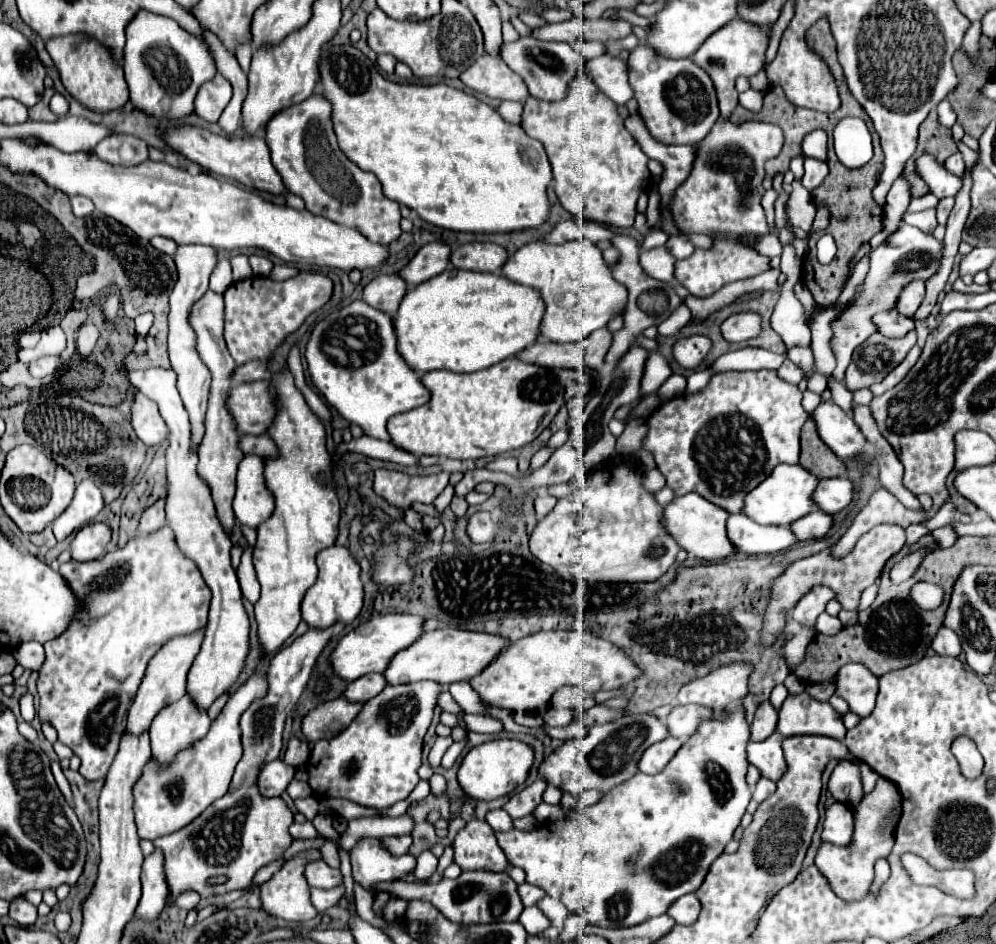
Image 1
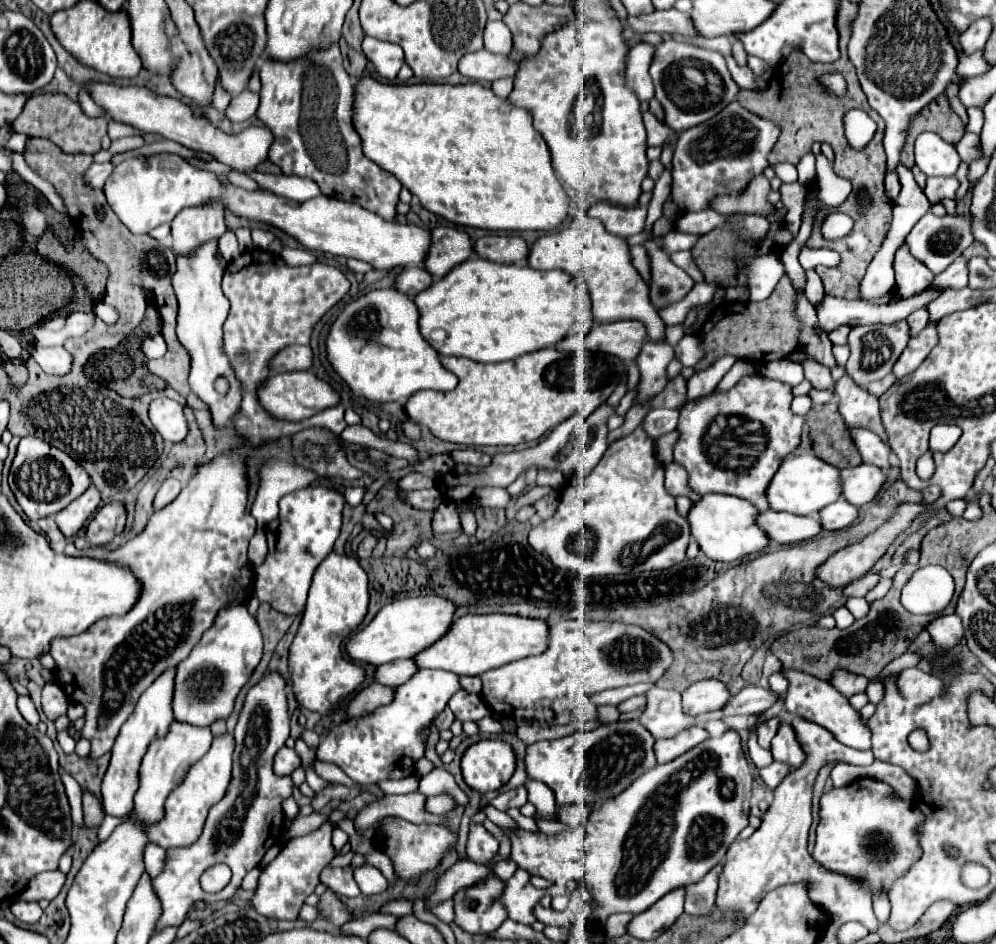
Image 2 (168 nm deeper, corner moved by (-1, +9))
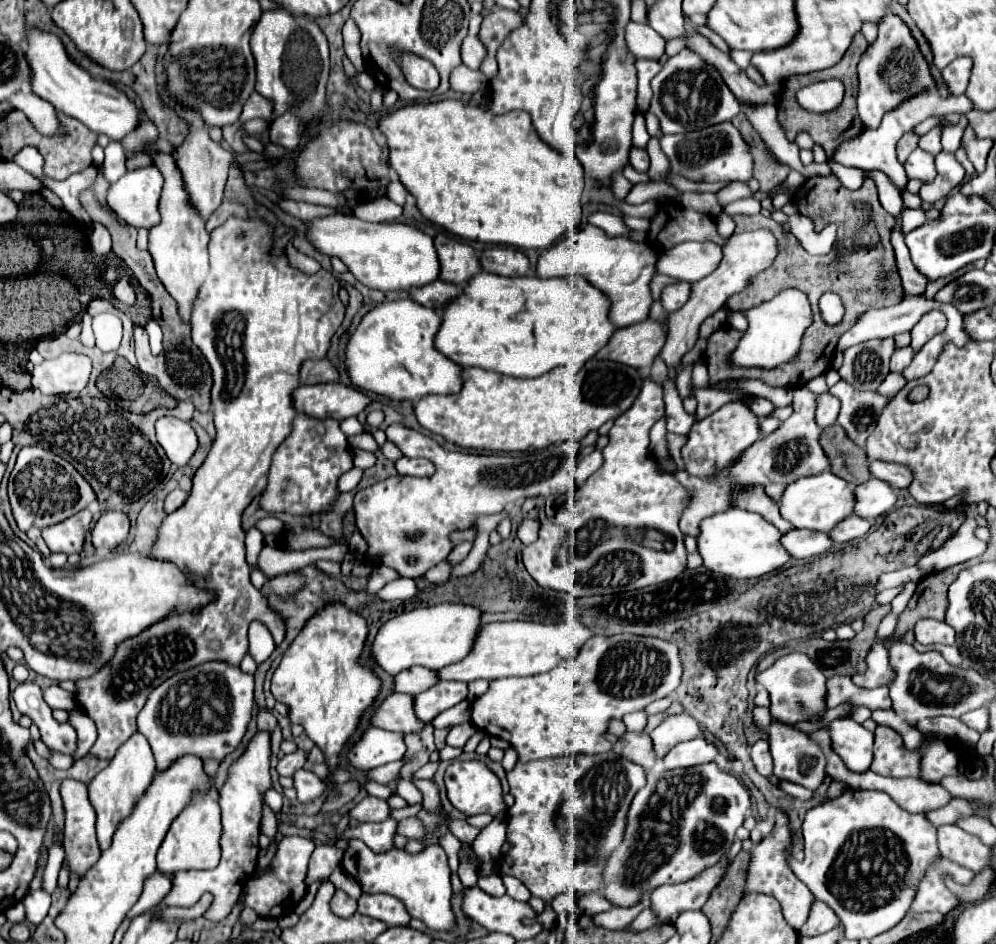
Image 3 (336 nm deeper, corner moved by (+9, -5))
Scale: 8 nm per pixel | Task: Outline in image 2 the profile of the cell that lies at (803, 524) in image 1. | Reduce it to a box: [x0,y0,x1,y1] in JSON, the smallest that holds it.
[817,499,857,531]

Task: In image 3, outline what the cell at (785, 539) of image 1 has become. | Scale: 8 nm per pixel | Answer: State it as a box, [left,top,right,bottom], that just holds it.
[781,529,833,559]

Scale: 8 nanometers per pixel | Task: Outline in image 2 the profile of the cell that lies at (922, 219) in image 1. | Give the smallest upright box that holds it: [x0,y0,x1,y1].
[925,177,959,205]

